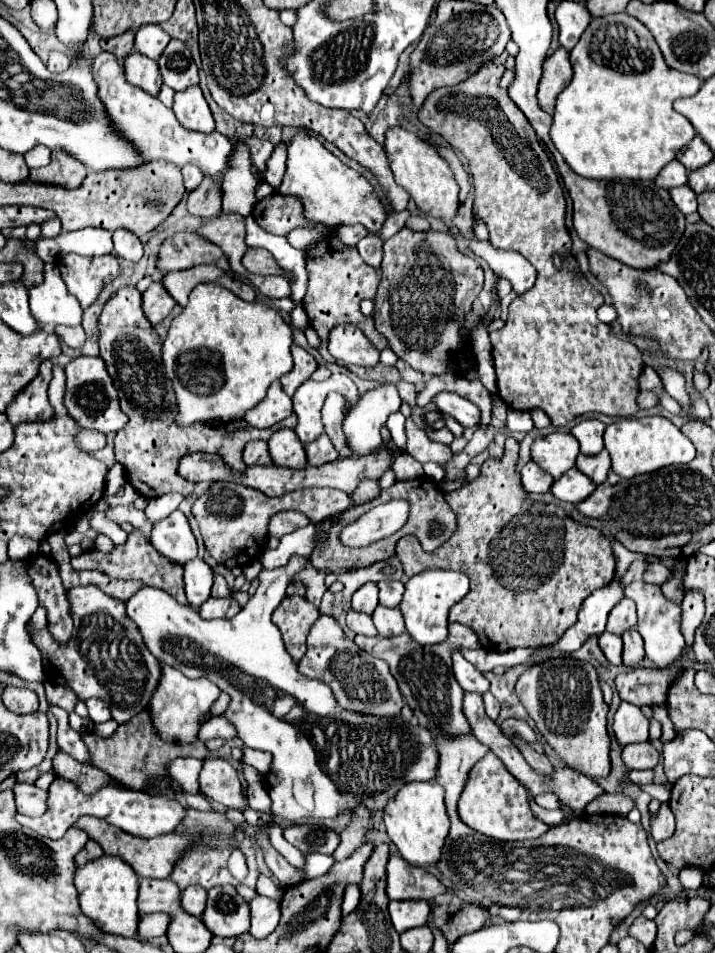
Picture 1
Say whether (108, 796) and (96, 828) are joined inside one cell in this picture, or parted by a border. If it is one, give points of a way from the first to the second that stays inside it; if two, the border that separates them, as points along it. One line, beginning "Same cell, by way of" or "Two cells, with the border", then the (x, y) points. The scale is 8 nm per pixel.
Two cells, with the border (73, 826), (82, 815), (91, 815), (142, 839), (153, 839), (180, 829)

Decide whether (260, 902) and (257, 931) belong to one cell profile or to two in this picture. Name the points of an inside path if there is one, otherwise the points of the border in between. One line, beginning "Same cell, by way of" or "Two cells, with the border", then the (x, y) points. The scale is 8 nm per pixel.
Same cell, by way of (259, 917)

